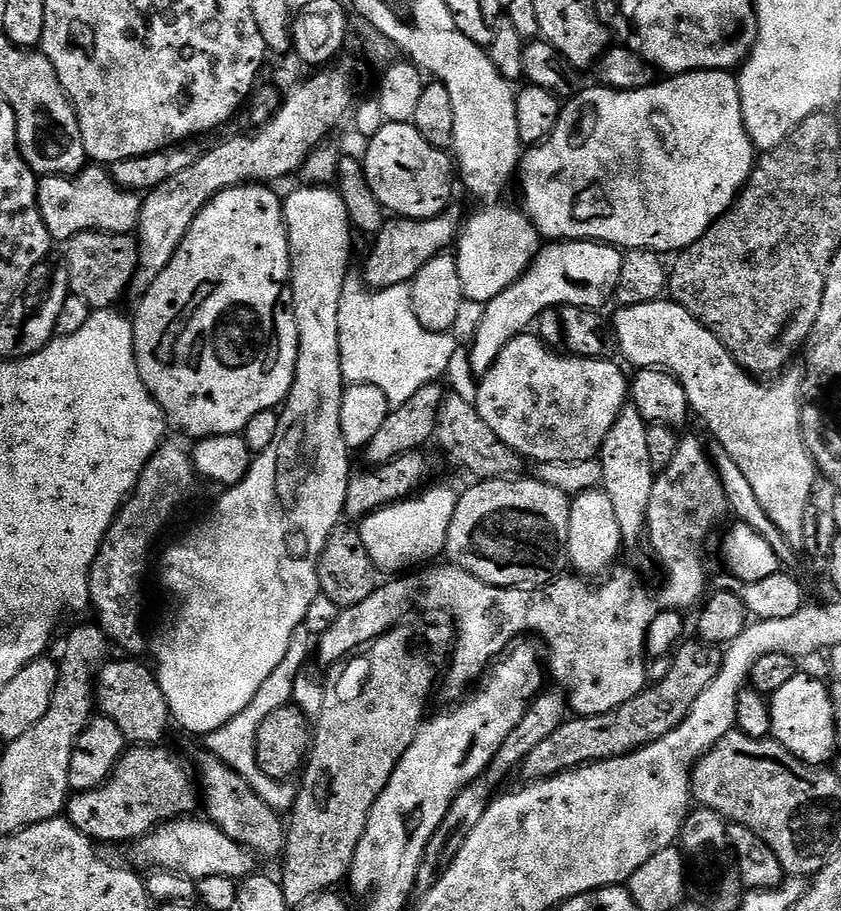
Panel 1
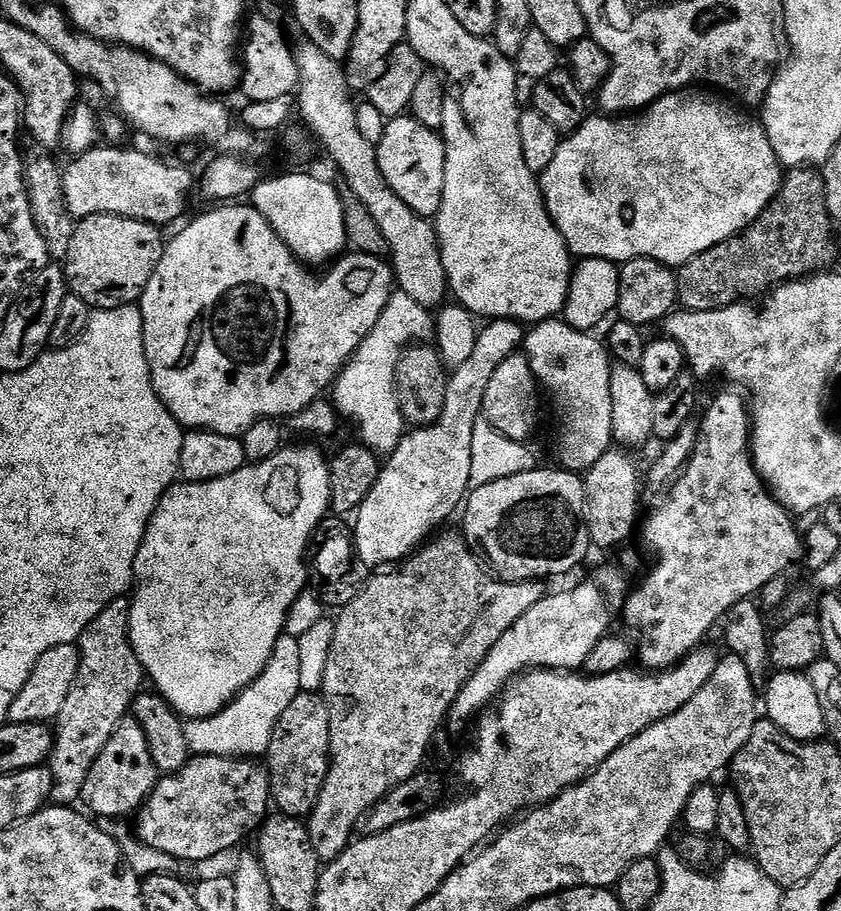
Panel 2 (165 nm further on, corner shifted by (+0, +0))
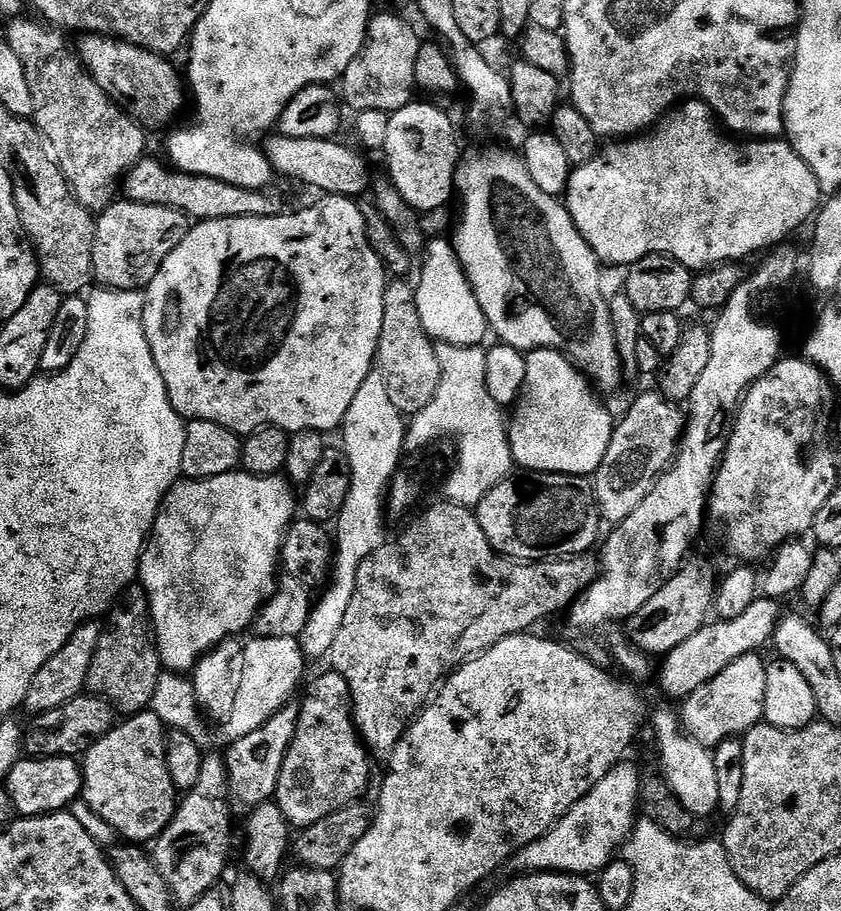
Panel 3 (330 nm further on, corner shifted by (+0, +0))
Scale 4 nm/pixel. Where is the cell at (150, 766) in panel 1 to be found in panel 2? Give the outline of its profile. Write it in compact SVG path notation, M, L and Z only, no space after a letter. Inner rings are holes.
M193 755L178 774L164 774L157 779L156 788L149 796L147 804L135 813L134 832L146 846L154 846L162 854L170 854L174 859L196 864L199 860L212 860L231 848L239 849L248 835L255 833L269 815L272 800L272 781L268 779L268 769L263 763L252 758L231 756Z

